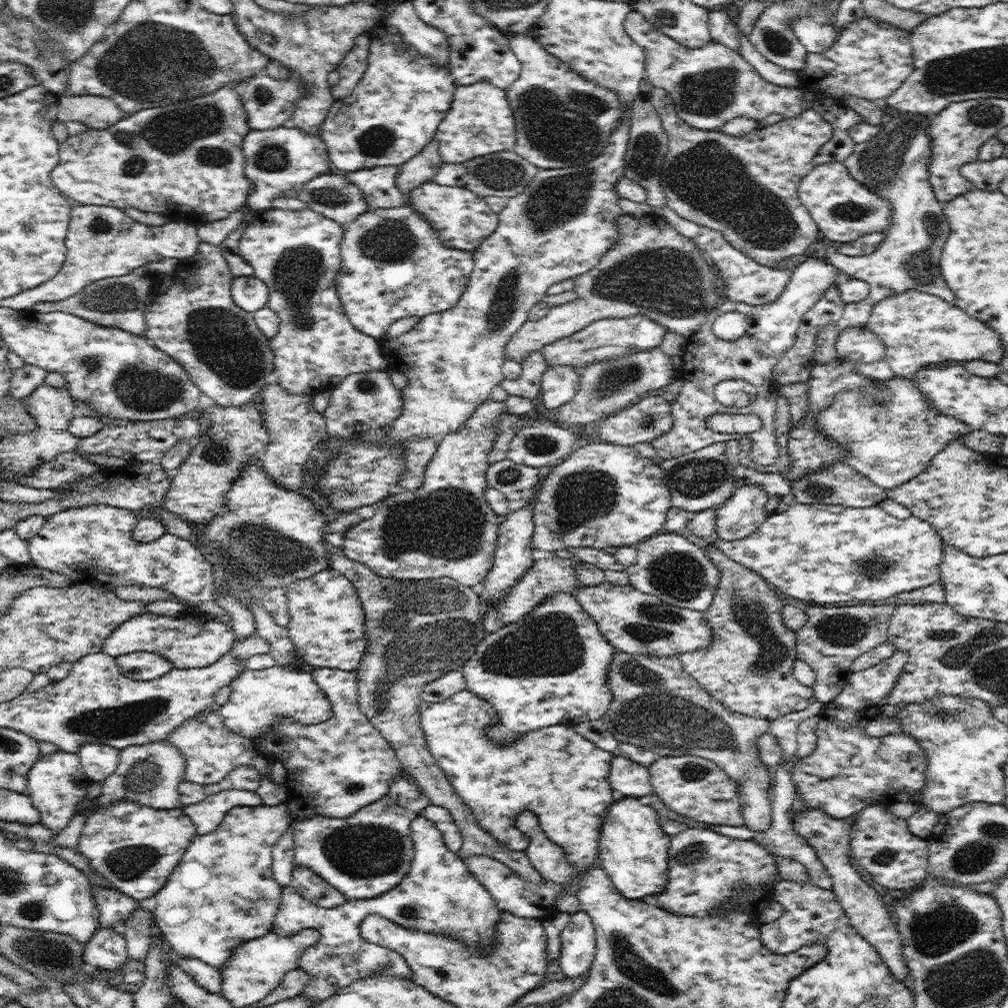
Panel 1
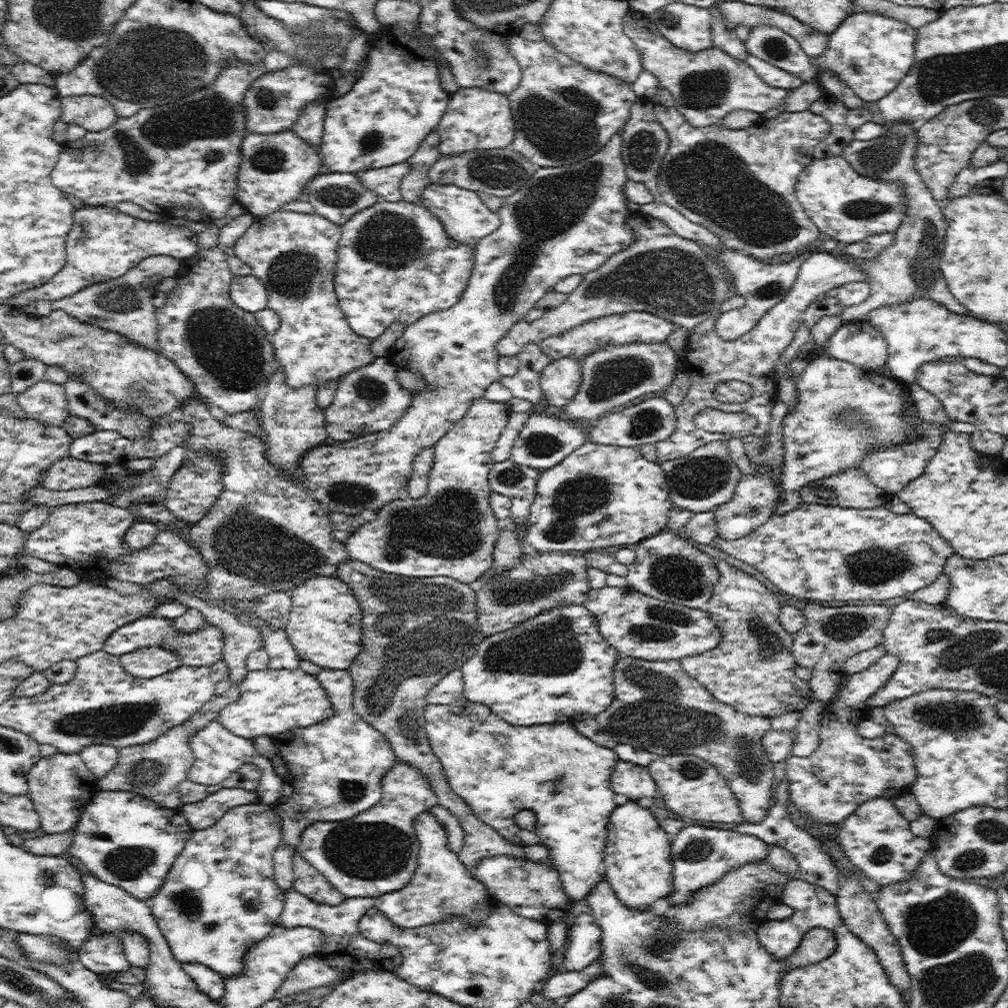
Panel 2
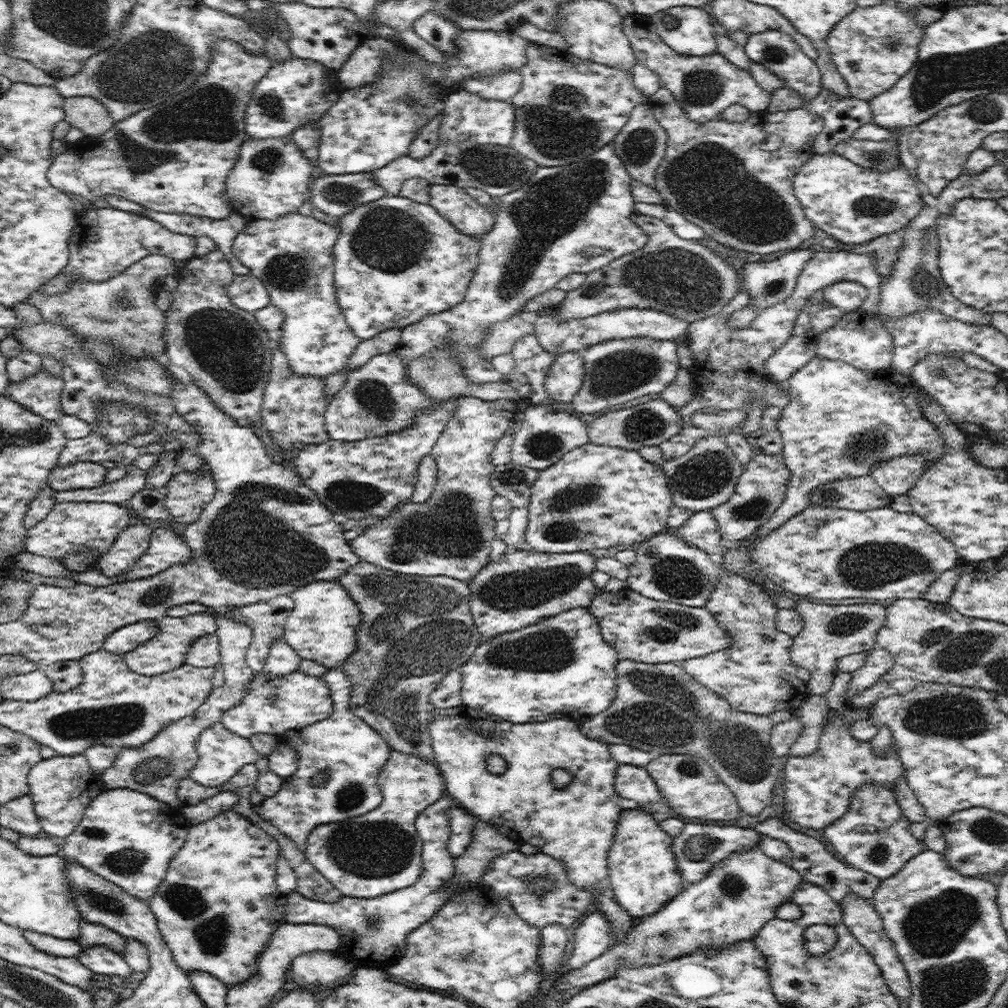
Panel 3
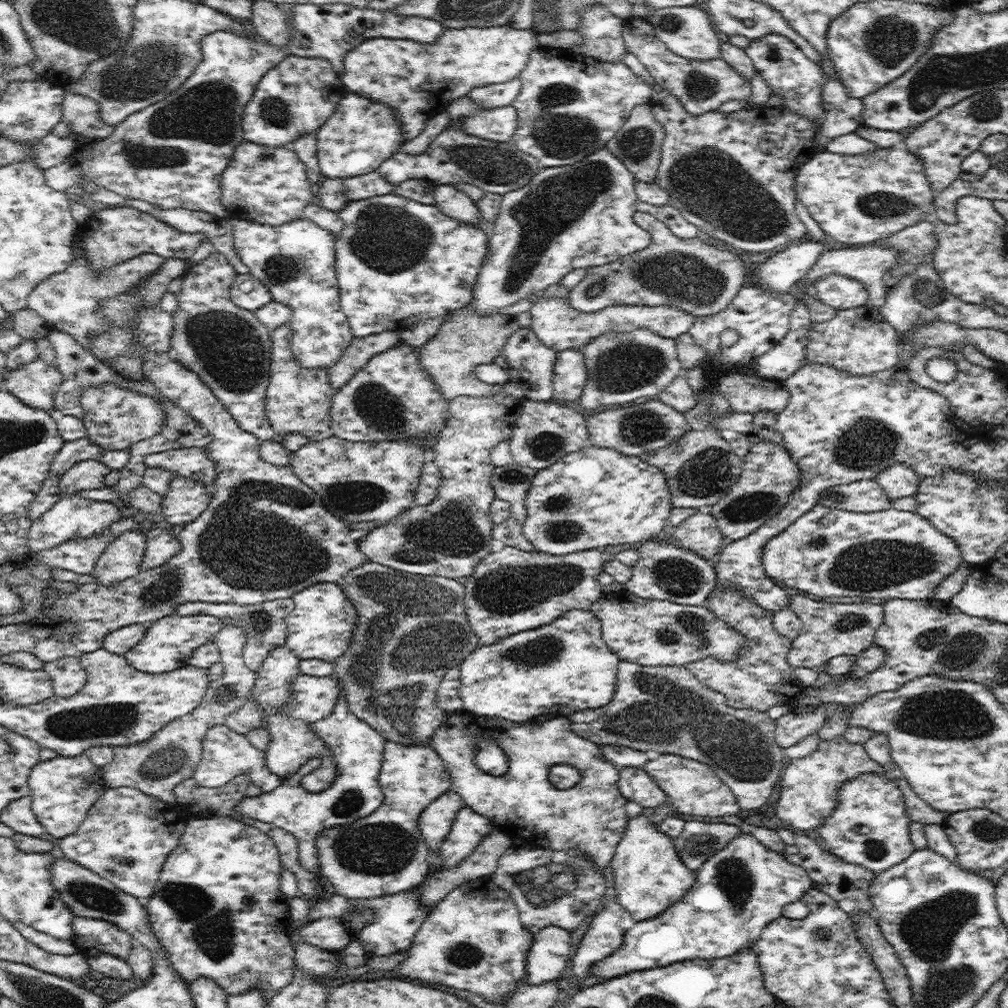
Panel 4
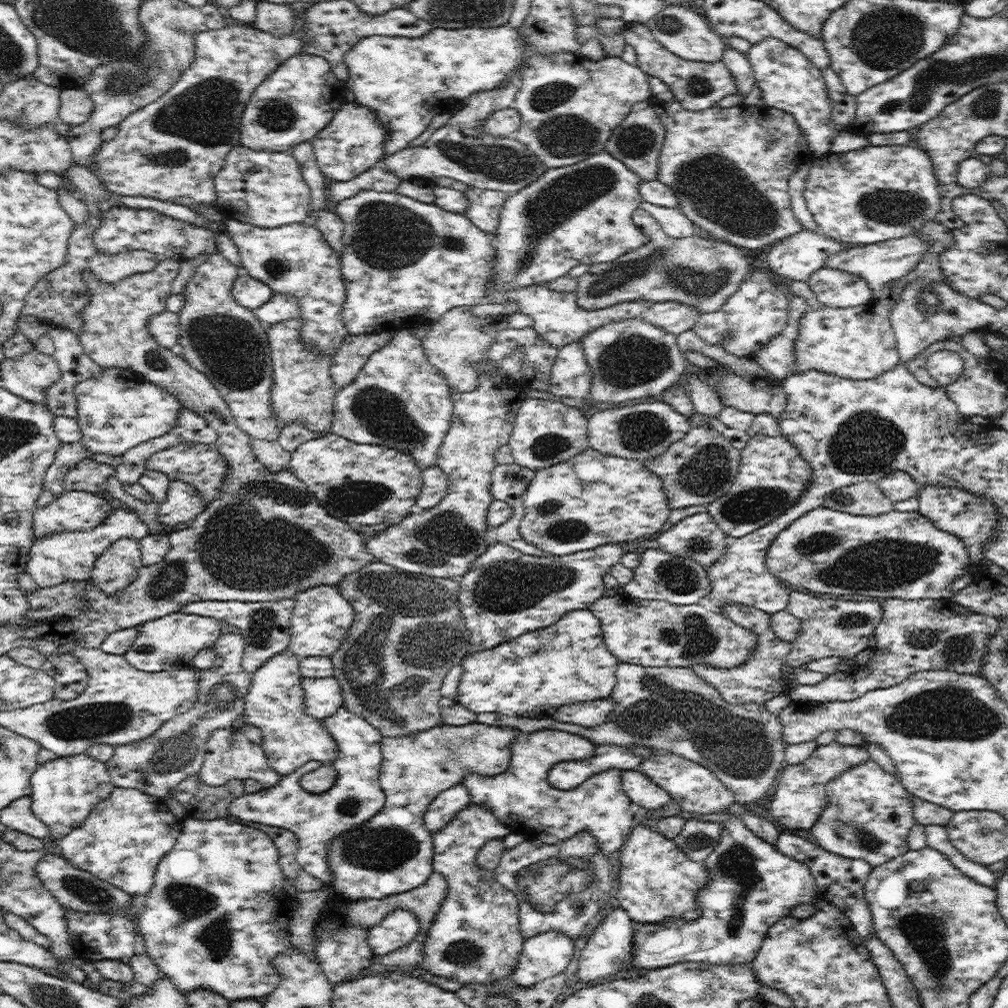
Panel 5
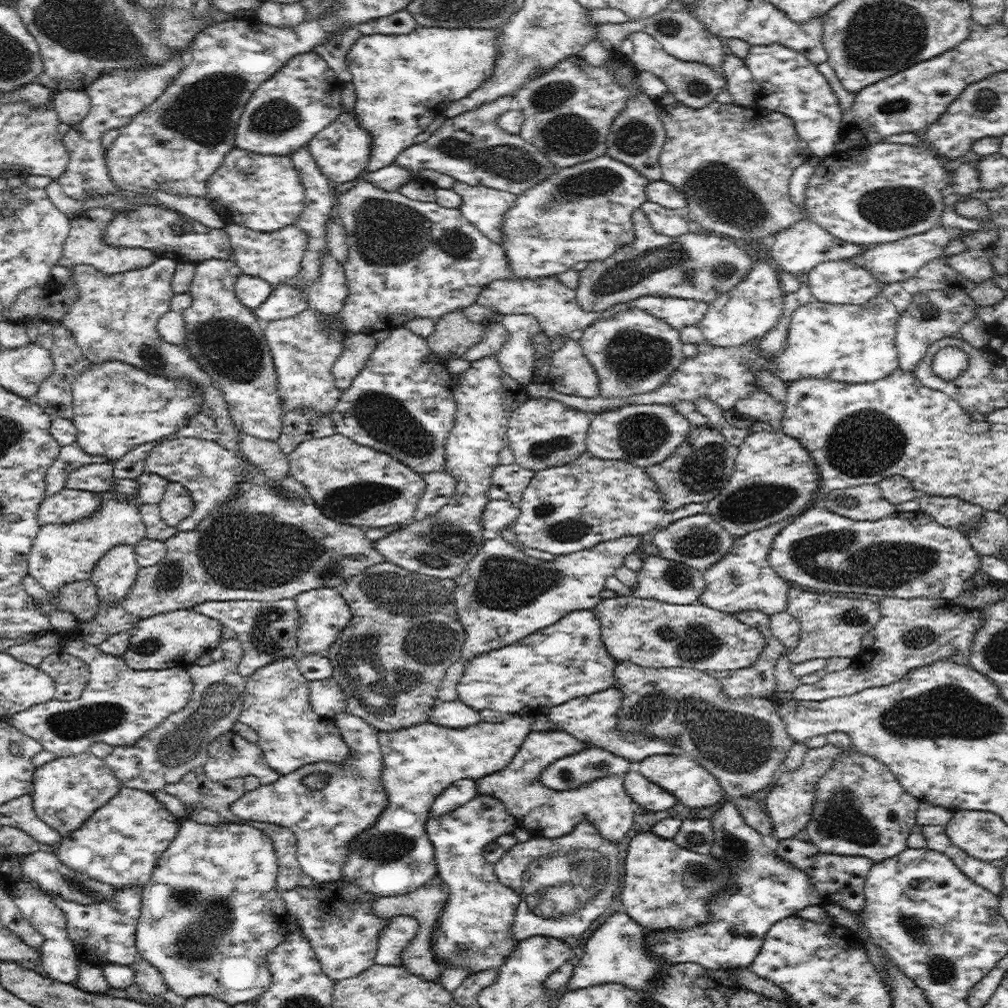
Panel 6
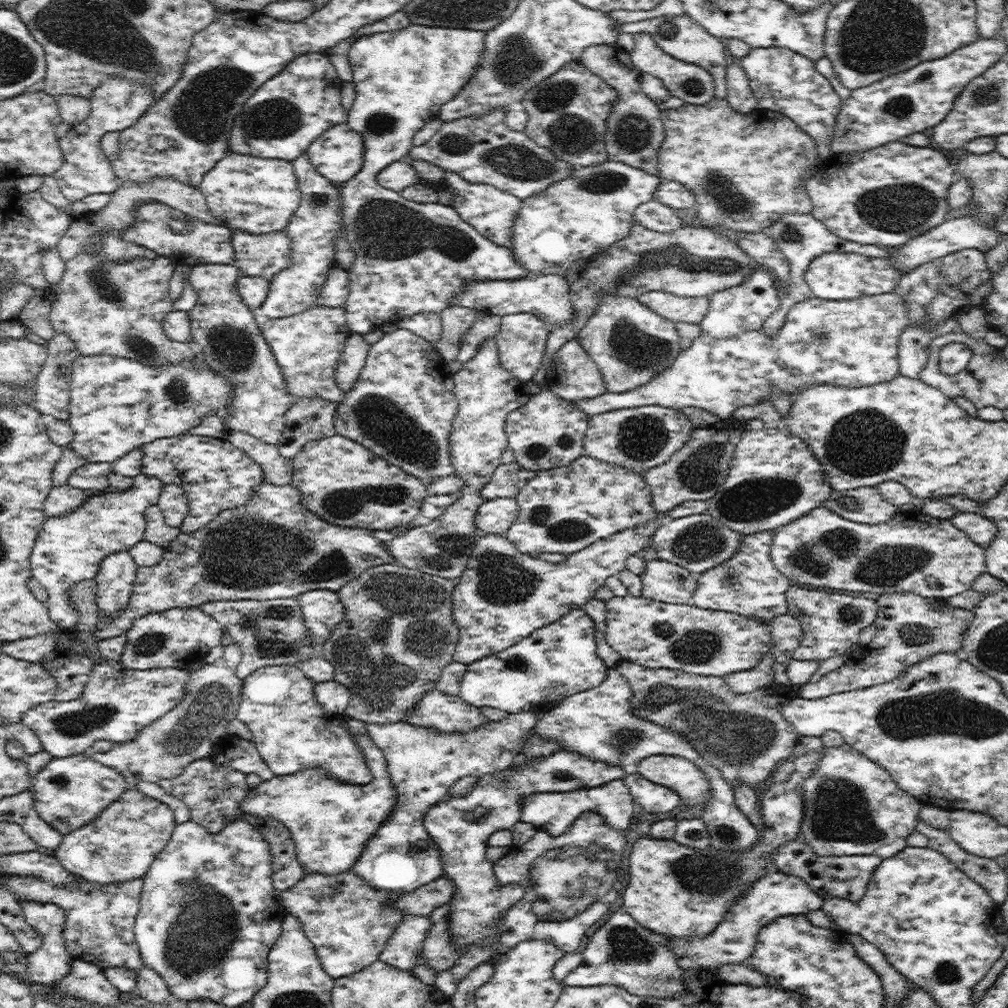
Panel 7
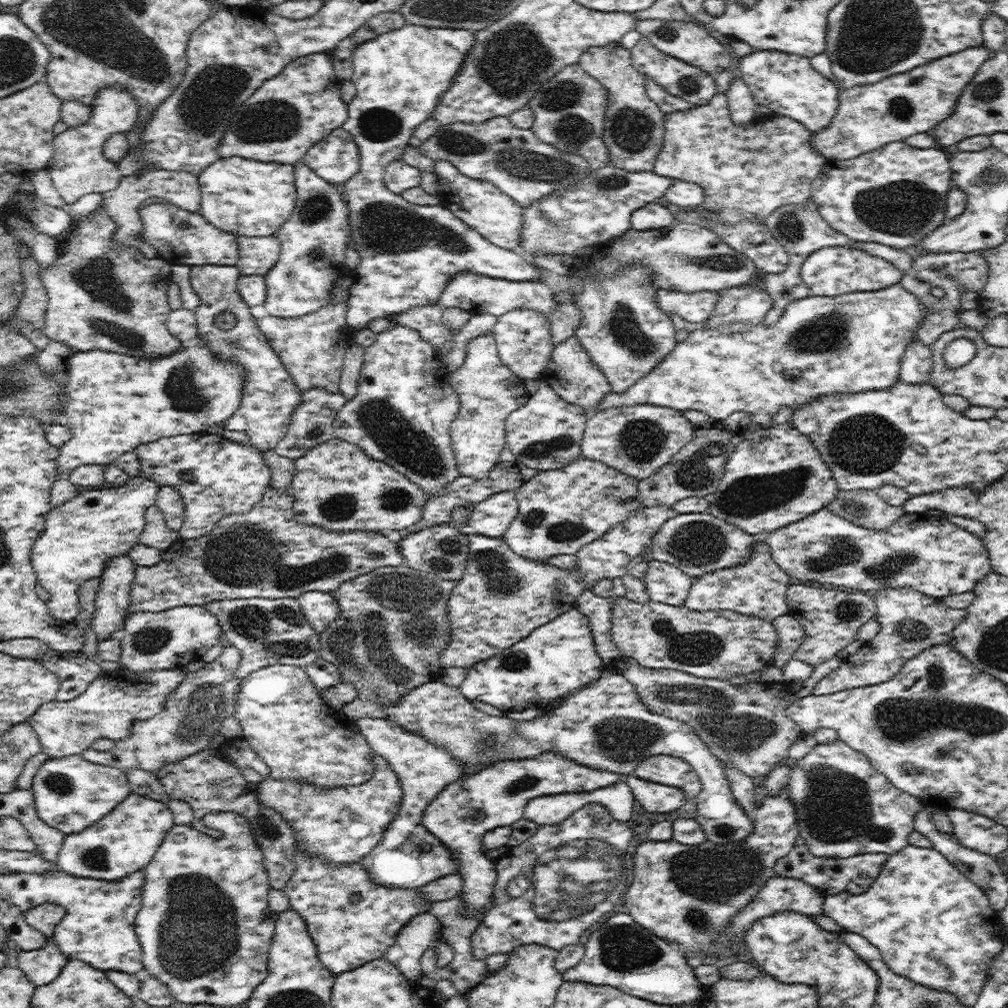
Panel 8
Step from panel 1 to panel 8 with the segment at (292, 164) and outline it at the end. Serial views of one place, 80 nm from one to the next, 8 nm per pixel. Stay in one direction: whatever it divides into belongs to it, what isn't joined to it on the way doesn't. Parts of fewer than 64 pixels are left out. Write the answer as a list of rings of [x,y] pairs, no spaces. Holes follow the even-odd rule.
[[[231,156],[220,158],[207,166],[198,176],[201,205],[199,212],[211,225],[236,236],[275,235],[293,213],[297,190],[295,187],[295,165],[279,162],[262,162],[256,159]]]

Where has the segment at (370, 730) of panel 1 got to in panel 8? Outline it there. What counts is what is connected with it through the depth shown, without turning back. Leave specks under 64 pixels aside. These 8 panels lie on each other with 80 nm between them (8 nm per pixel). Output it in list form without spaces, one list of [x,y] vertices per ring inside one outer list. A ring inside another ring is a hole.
[[[373,756],[373,775],[362,785],[318,790],[308,783],[264,778],[258,784],[261,804],[273,808],[295,830],[299,850],[326,863],[348,865],[358,863],[377,846],[388,825],[397,815],[404,792],[388,762]]]

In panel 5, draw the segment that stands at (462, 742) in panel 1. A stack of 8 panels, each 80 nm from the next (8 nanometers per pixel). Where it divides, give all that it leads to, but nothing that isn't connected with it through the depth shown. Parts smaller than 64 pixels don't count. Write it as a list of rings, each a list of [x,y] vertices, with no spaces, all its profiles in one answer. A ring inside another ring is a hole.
[[[538,730],[538,732],[520,732],[512,744],[512,763],[502,774],[486,776],[478,773],[466,773],[461,783],[468,789],[470,801],[474,804],[485,804],[497,816],[511,833],[525,836],[527,840],[541,839],[546,845],[559,844],[572,838],[579,832],[589,832],[605,854],[620,850],[627,836],[633,829],[634,815],[630,811],[630,798],[624,793],[621,783],[621,771],[608,769],[590,775],[580,786],[572,790],[556,790],[550,786],[548,773],[558,762],[590,759],[594,754],[595,744],[578,734],[569,734],[564,730]]]

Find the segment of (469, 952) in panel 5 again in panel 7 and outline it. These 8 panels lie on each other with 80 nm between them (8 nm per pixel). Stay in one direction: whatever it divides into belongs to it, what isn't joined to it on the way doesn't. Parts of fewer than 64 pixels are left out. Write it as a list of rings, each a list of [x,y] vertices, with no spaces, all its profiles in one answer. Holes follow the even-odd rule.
[[[560,750],[530,761],[516,760],[507,770],[481,776],[468,795],[446,796],[446,801],[437,802],[430,807],[423,823],[440,849],[443,876],[455,884],[449,912],[451,944],[465,953],[477,944],[493,942],[499,934],[501,918],[524,896],[524,888],[517,882],[504,885],[498,882],[493,863],[487,859],[485,852],[492,834],[498,830],[512,829],[521,821],[521,802],[526,796],[598,788],[610,780],[623,779],[625,775],[622,766],[610,766],[582,754]]]

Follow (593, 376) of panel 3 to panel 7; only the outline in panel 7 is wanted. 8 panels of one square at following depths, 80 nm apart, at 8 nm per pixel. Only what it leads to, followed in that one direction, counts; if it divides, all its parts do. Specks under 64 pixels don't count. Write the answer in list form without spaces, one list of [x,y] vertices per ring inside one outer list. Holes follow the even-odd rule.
[[[617,294],[603,296],[596,313],[586,320],[586,324],[580,329],[576,340],[598,365],[606,384],[606,391],[610,393],[626,393],[636,387],[652,383],[654,376],[674,364],[681,351],[680,336],[672,321],[654,313],[637,298],[617,296]]]

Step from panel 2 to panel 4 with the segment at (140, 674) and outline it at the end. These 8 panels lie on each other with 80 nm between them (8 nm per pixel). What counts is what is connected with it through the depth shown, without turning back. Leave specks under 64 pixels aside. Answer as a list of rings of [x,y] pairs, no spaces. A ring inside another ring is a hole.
[[[176,612],[150,623],[145,637],[134,648],[131,648],[123,655],[140,672],[150,674],[172,672],[190,664],[189,658],[198,646],[213,643],[222,627],[222,620],[214,615],[180,616]]]

